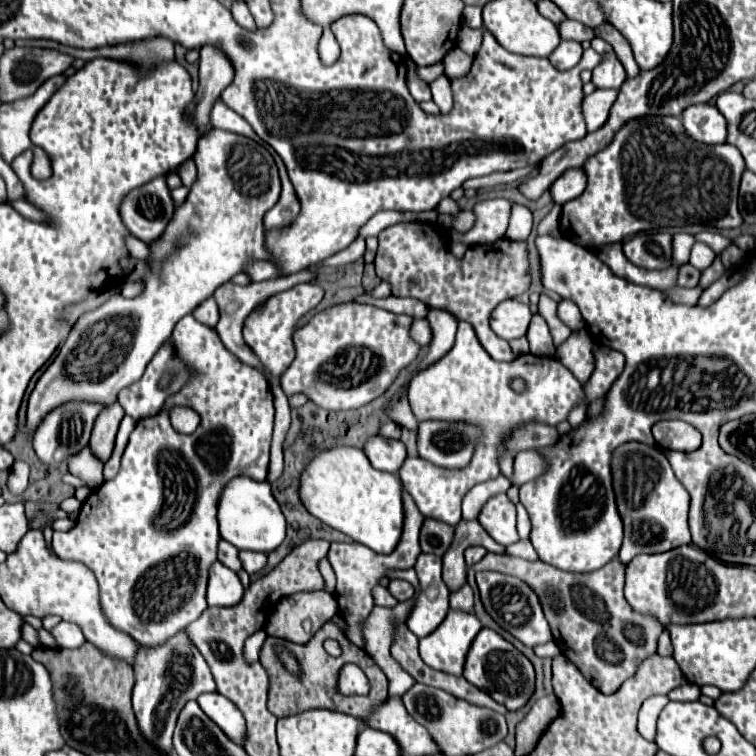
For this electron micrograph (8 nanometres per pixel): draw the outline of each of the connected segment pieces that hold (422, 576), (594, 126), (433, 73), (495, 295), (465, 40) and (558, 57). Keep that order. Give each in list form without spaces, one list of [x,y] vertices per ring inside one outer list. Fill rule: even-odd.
[[[421,553],[415,569],[421,591],[411,607],[407,625],[417,637],[425,637],[445,619],[449,609],[449,589],[441,579],[441,557]]]
[[[597,89],[595,93],[591,93],[583,99],[583,115],[587,121],[589,133],[593,133],[605,125],[617,95],[619,95],[617,89]]]
[[[439,61],[439,63],[433,63],[433,65],[429,65],[429,67],[417,67],[417,73],[419,73],[419,77],[421,77],[423,81],[431,83],[431,81],[437,79],[439,75],[443,75],[443,63]]]
[[[413,221],[413,223],[397,223],[393,227],[387,227],[379,233],[379,249],[377,249],[377,257],[375,257],[377,277],[391,285],[391,295],[395,295],[395,297],[415,297],[415,299],[423,301],[429,309],[443,309],[443,311],[453,313],[453,317],[457,321],[469,321],[479,343],[495,361],[513,361],[515,355],[513,355],[509,343],[491,331],[489,317],[491,317],[491,309],[495,309],[499,305],[499,301],[515,299],[529,289],[531,275],[529,275],[527,243],[525,241],[509,241],[503,237],[503,239],[497,239],[495,243],[471,245],[467,249],[467,253],[461,259],[457,259],[449,249],[449,241],[451,241],[449,229],[443,227],[441,223]]]
[[[463,25],[457,35],[457,47],[461,47],[467,55],[473,57],[477,53],[477,49],[481,47],[481,39],[483,39],[481,29],[471,29],[471,27]]]
[[[561,41],[555,51],[549,55],[549,61],[555,69],[571,69],[573,65],[577,65],[577,61],[581,59],[581,43],[577,41]]]

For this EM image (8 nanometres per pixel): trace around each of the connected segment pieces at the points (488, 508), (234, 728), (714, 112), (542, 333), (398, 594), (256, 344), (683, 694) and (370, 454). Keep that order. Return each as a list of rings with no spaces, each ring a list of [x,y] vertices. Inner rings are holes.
[[[505,493],[491,497],[481,507],[477,521],[503,547],[519,541],[519,535],[515,529],[515,505],[509,501]]]
[[[203,693],[197,697],[199,707],[205,711],[205,715],[219,725],[219,729],[237,745],[243,747],[245,743],[245,719],[241,711],[235,707],[233,701],[223,697],[221,693]]]
[[[689,105],[681,115],[685,131],[701,143],[717,145],[725,143],[727,137],[727,125],[725,117],[721,117],[721,111],[715,105]]]
[[[533,313],[533,317],[531,317],[529,329],[527,329],[527,341],[529,341],[533,355],[541,355],[541,357],[553,357],[555,355],[551,333],[547,329],[545,319],[539,313]]]
[[[393,579],[389,581],[389,593],[401,603],[401,601],[409,601],[413,595],[415,595],[415,589],[409,581],[403,581],[403,579]]]
[[[295,285],[289,291],[281,291],[273,297],[269,297],[261,311],[253,311],[245,319],[245,327],[243,327],[245,343],[255,351],[255,355],[261,359],[261,363],[265,365],[265,369],[271,375],[281,377],[281,373],[291,365],[293,355],[295,355],[293,341],[291,341],[295,325],[321,299],[323,299],[323,289],[319,289],[317,285]]]
[[[685,683],[685,685],[677,687],[677,689],[673,689],[673,691],[669,693],[669,699],[671,699],[671,701],[697,701],[699,695],[701,695],[701,691],[699,691],[697,685]]]
[[[375,435],[369,437],[365,447],[363,447],[369,463],[379,469],[379,471],[387,471],[387,473],[395,473],[399,471],[399,467],[403,465],[407,451],[405,445],[401,441],[393,441],[393,439],[385,439],[383,435]]]

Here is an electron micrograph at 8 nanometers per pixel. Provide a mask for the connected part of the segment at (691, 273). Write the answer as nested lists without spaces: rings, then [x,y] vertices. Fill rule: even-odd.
[[[681,265],[679,267],[679,279],[677,285],[679,287],[695,287],[699,283],[699,271],[693,269],[693,265]]]

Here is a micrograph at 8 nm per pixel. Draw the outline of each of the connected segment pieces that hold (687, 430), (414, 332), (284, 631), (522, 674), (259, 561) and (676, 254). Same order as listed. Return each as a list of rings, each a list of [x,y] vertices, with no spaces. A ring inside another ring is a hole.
[[[659,421],[659,423],[655,423],[653,437],[661,449],[695,451],[701,445],[701,433],[683,421]]]
[[[413,319],[409,335],[413,337],[413,341],[417,341],[417,345],[425,347],[431,341],[431,327],[427,323],[427,319]]]
[[[301,591],[301,593],[293,593],[289,597],[283,597],[273,613],[267,619],[265,625],[265,633],[271,637],[279,637],[291,643],[307,643],[311,639],[311,635],[325,623],[329,621],[333,615],[337,613],[337,601],[331,593],[327,591]]]
[[[481,629],[481,633],[477,633],[465,657],[463,677],[475,687],[487,691],[497,703],[505,705],[509,711],[523,707],[535,689],[535,671],[531,661],[493,629]]]
[[[239,551],[239,559],[241,559],[243,569],[249,575],[261,571],[265,567],[265,563],[267,563],[267,555],[265,553],[255,553],[255,551]]]
[[[679,233],[679,235],[673,235],[673,263],[679,267],[681,263],[687,263],[689,261],[689,253],[691,253],[691,247],[693,247],[695,239],[687,233]]]

